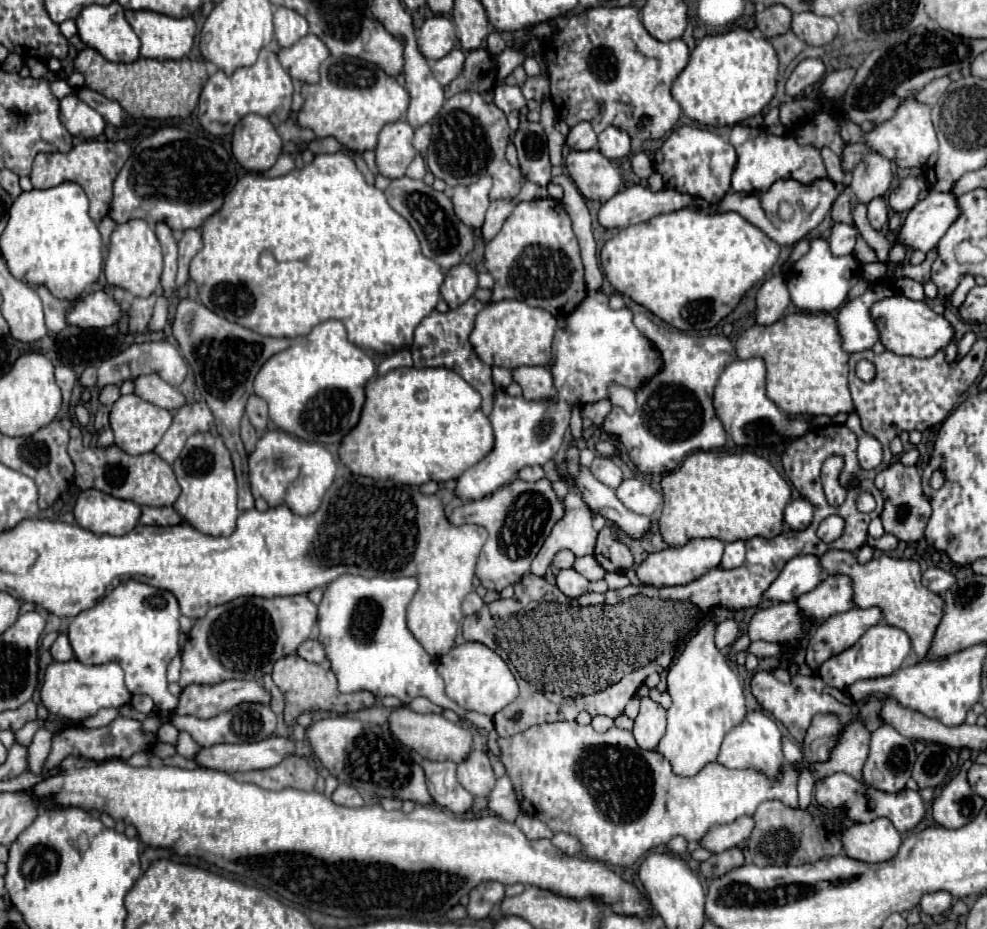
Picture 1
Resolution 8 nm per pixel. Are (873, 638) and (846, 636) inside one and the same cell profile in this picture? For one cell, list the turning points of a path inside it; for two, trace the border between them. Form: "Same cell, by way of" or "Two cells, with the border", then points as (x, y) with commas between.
Two cells, with the border (818, 670), (829, 658), (841, 654), (843, 650), (848, 650), (853, 646), (871, 626), (876, 626), (883, 622)

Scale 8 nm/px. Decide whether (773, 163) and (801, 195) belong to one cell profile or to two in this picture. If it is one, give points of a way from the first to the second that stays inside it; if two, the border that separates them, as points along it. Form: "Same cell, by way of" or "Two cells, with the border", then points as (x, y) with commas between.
Two cells, with the border (732, 191), (749, 195), (765, 193), (779, 180), (793, 179), (801, 184), (809, 185), (817, 180), (828, 179)

